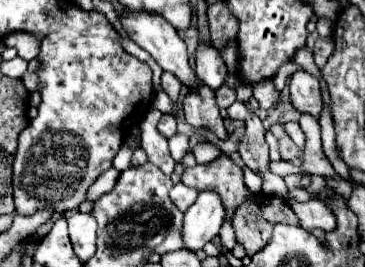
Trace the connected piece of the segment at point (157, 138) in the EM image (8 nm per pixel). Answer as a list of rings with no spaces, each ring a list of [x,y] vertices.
[[[150,107],[146,111],[146,115],[140,123],[140,129],[142,129],[142,145],[140,147],[146,151],[150,163],[160,167],[162,173],[172,175],[174,173],[174,159],[168,151],[168,139],[162,137],[156,129],[160,117],[162,117],[162,113],[156,107]]]

